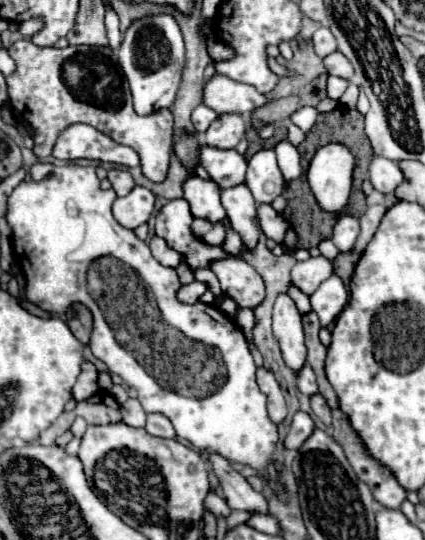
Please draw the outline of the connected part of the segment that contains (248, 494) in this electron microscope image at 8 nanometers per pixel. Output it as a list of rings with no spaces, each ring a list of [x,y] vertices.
[[[203,452],[207,456],[207,462],[211,464],[211,470],[219,478],[219,484],[225,492],[225,500],[229,508],[233,510],[245,510],[253,514],[269,514],[269,504],[263,492],[255,492],[247,480],[235,472],[227,458],[219,456],[217,452]]]

